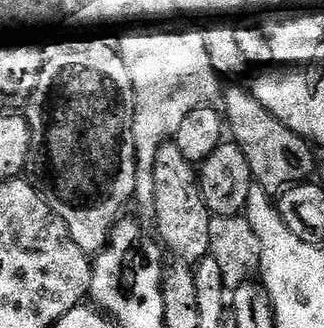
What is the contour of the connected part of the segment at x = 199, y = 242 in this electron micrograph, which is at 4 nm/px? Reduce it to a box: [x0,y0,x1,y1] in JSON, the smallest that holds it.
[152,144,211,267]

